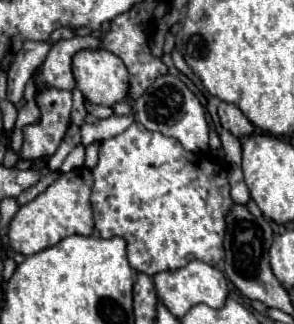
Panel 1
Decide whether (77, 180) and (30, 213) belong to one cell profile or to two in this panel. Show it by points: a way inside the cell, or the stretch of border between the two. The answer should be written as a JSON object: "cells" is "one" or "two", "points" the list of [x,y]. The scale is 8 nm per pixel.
{"cells":"one","points":[[32,212]]}

